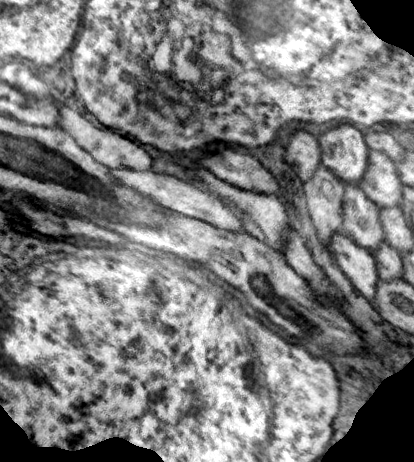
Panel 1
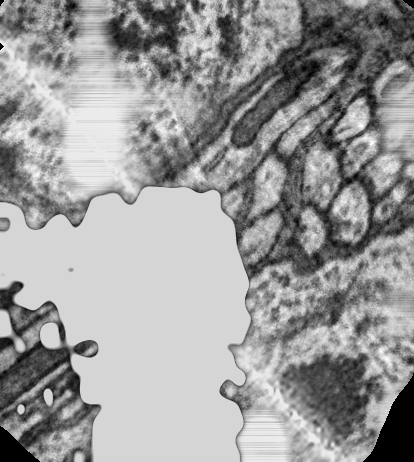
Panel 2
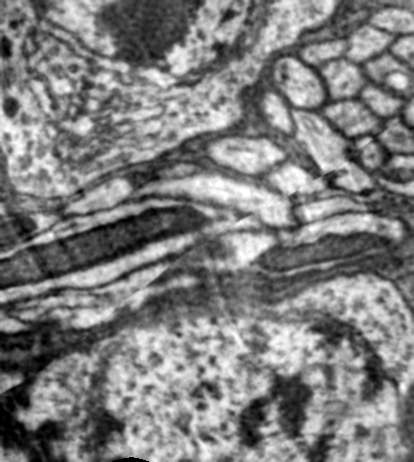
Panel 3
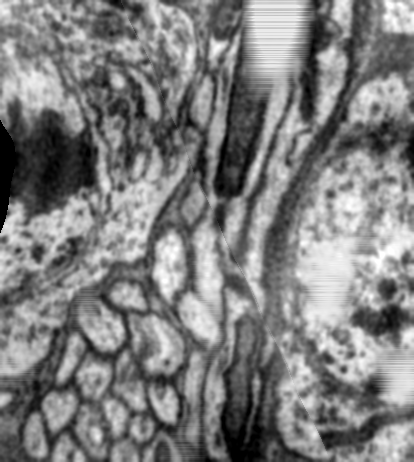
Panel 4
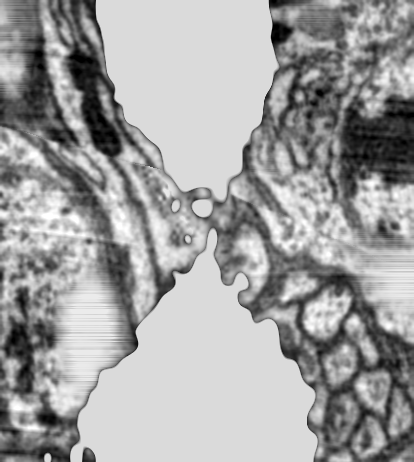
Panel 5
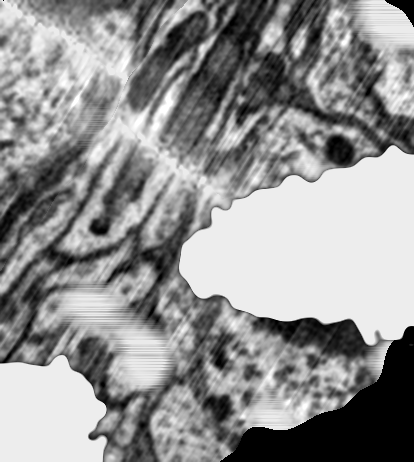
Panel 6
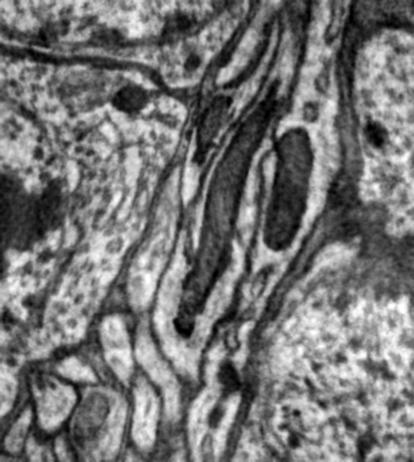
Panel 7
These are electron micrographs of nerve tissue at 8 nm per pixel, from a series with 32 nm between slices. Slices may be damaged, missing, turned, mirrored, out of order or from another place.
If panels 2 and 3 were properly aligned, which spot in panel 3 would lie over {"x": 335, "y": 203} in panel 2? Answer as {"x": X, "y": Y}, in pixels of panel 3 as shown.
{"x": 296, "y": 103}

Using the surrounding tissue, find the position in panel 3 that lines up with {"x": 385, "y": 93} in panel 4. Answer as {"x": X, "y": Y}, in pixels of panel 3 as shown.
{"x": 61, "y": 388}

